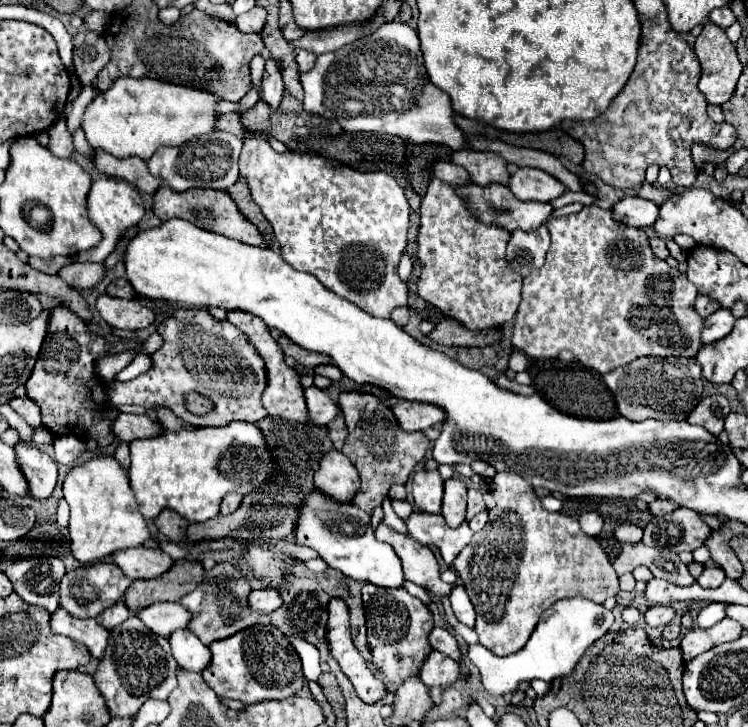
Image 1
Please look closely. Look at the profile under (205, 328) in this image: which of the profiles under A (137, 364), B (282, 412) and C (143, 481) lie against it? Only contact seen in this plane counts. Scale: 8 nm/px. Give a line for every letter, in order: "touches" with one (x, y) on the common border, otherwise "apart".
A: touches (138, 375)
B: touches (261, 359)
C: touches (228, 423)

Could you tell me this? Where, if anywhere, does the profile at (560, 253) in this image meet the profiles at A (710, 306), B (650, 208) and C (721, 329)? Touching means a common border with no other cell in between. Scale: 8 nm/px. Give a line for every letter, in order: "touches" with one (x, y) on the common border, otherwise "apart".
A: touches (695, 310)
B: touches (621, 222)
C: touches (701, 332)

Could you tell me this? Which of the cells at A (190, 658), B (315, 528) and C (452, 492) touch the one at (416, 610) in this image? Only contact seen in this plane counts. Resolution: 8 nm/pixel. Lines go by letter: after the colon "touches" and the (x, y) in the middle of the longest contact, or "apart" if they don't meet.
A: apart
B: touches (381, 586)
C: apart

